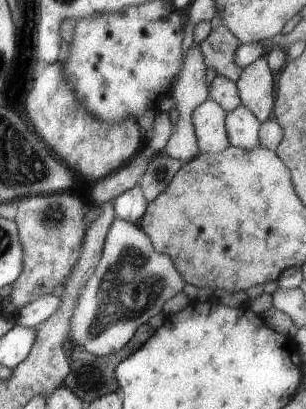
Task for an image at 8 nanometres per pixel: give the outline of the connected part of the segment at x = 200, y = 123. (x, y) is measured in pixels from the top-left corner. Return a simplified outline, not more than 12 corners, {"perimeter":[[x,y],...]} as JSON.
{"perimeter":[[213,98],[192,120],[201,152],[230,146],[226,108]]}

